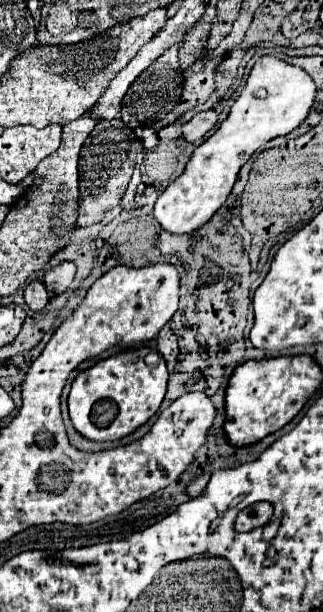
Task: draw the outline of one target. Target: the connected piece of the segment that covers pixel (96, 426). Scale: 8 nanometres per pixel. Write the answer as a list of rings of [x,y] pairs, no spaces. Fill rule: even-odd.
[[[134,349],[134,351],[126,351],[120,355],[112,355],[104,361],[98,361],[94,367],[82,371],[70,389],[68,395],[68,411],[70,411],[70,421],[74,425],[74,429],[90,439],[90,441],[116,441],[122,439],[130,433],[134,433],[138,427],[142,427],[158,409],[160,403],[164,399],[166,393],[166,381],[168,381],[168,371],[166,371],[166,363],[160,361],[156,367],[146,365],[146,349]]]

